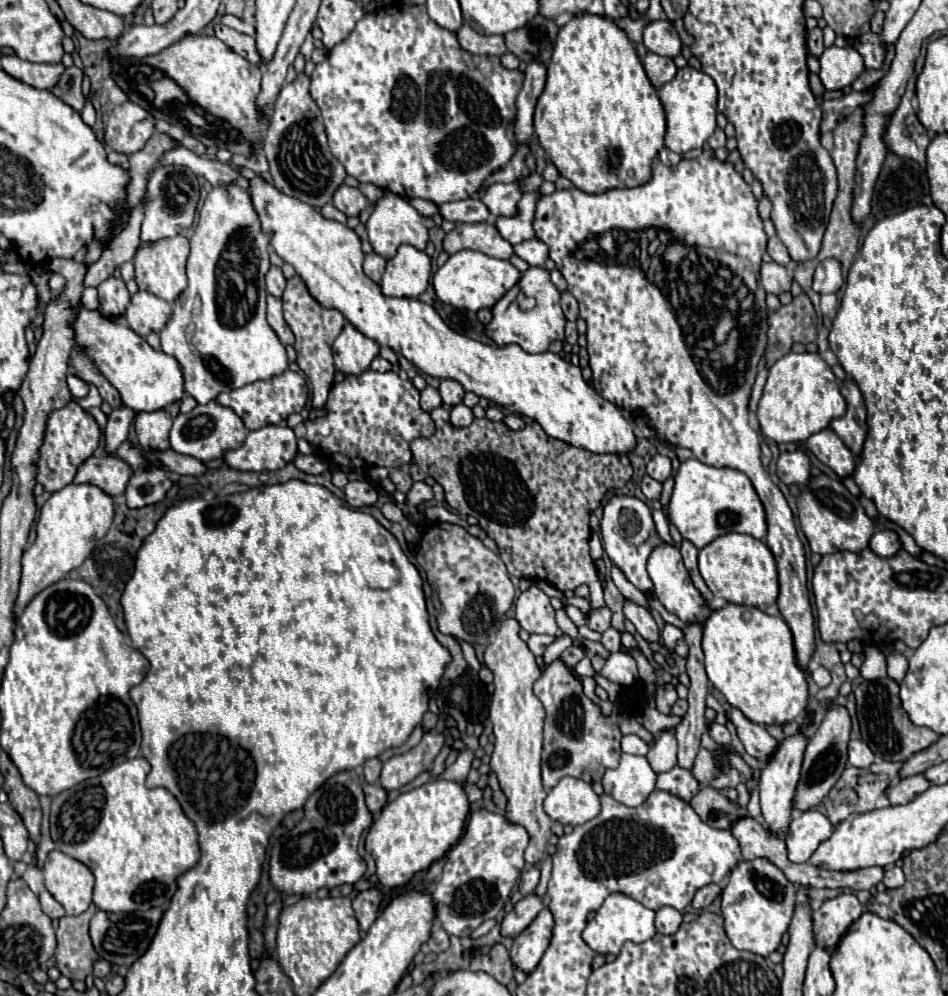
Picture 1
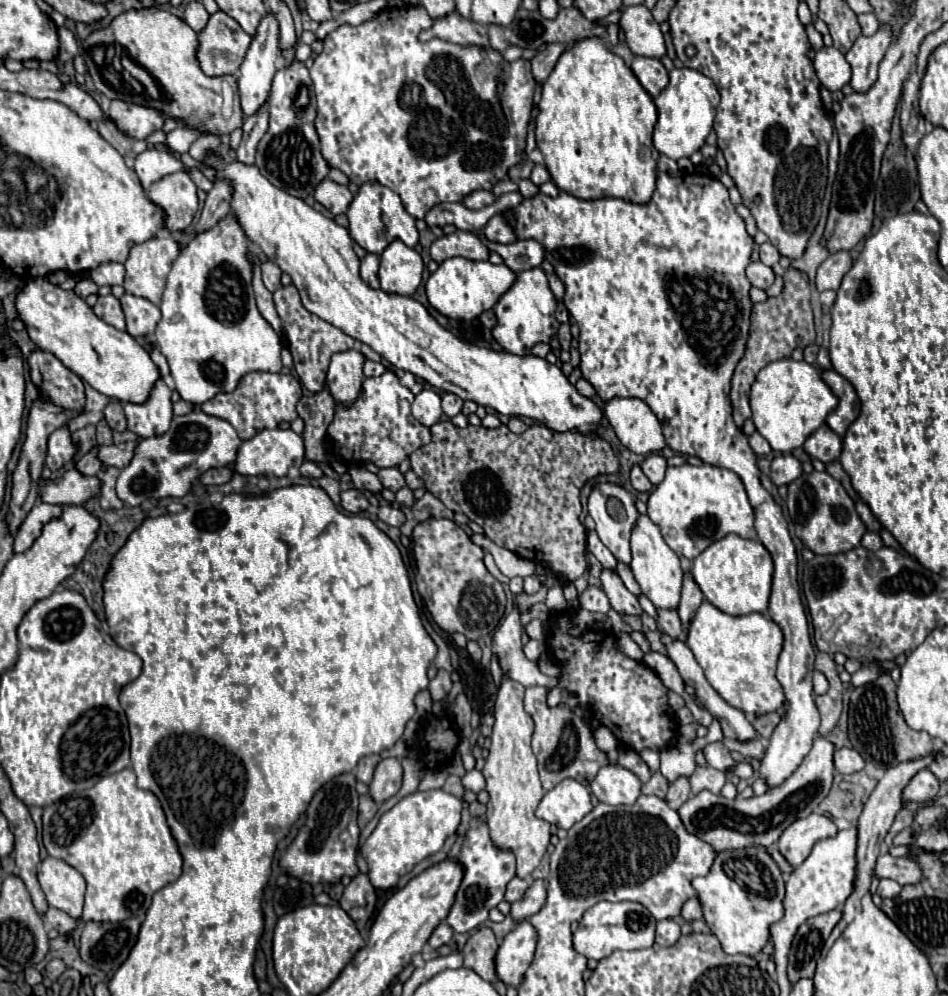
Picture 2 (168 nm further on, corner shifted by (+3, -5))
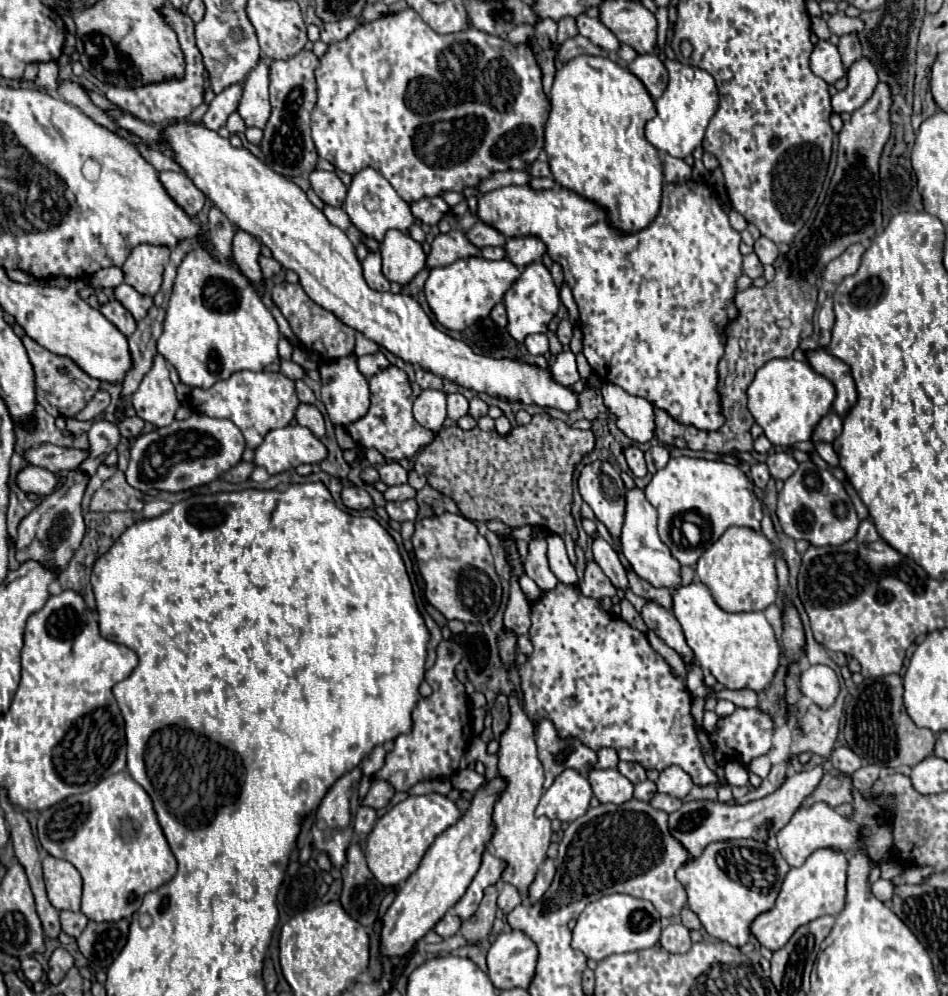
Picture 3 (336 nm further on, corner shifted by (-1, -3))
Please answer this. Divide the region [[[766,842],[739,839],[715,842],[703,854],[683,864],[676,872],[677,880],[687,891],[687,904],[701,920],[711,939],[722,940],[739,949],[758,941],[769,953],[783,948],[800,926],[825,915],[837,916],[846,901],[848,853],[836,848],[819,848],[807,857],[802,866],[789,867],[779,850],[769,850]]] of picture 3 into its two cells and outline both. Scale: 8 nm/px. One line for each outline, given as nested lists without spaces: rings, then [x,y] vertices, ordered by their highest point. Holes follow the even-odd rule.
[[[739,839],[715,842],[703,854],[683,864],[677,880],[687,891],[687,904],[701,920],[711,939],[722,940],[739,949],[756,942],[751,933],[754,920],[775,907],[783,880],[790,867],[779,850],[769,850],[766,842]]]
[[[819,848],[802,866],[790,867],[773,910],[760,915],[751,925],[751,933],[761,948],[769,948],[769,953],[775,953],[789,942],[800,926],[821,916],[839,915],[846,901],[848,866],[848,853],[836,848]]]

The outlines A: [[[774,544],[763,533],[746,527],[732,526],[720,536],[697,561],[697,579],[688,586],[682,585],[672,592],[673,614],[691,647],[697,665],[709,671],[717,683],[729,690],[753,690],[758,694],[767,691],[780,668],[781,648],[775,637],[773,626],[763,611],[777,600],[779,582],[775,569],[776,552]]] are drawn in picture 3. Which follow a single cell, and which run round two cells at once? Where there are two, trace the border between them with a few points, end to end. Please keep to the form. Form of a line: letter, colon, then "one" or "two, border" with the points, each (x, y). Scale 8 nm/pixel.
A: two, border (696, 580), (699, 580), (707, 588), (714, 601), (726, 611), (762, 611)

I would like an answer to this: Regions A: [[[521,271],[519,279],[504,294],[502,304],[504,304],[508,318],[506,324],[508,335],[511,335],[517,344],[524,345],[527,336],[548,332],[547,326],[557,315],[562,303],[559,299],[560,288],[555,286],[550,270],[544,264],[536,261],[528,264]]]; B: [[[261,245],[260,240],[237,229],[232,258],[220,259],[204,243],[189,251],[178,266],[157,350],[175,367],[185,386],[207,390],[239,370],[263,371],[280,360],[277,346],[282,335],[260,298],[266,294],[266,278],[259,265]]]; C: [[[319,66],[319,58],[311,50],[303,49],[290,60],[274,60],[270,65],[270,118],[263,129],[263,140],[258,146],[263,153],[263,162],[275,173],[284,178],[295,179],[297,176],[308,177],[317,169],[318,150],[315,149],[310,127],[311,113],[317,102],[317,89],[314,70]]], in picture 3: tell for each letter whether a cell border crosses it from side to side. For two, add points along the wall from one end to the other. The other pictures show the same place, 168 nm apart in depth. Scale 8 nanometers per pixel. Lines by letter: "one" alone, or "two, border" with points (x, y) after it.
A: one
B: two, border (233, 258), (235, 266), (250, 281), (251, 286), (260, 296)
C: one

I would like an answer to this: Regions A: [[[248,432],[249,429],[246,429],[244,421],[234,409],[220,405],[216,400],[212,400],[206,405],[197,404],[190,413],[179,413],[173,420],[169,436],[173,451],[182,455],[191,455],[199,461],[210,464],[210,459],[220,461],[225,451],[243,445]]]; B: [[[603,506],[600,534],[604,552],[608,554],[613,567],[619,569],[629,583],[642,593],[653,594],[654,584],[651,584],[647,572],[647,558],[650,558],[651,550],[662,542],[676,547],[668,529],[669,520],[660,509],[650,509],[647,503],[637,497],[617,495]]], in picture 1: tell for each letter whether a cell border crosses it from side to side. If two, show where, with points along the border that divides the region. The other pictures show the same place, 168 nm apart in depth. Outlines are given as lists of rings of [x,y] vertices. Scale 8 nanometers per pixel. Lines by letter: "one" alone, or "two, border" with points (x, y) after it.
A: one
B: two, border (653, 510), (651, 519), (655, 526), (655, 531), (663, 541)

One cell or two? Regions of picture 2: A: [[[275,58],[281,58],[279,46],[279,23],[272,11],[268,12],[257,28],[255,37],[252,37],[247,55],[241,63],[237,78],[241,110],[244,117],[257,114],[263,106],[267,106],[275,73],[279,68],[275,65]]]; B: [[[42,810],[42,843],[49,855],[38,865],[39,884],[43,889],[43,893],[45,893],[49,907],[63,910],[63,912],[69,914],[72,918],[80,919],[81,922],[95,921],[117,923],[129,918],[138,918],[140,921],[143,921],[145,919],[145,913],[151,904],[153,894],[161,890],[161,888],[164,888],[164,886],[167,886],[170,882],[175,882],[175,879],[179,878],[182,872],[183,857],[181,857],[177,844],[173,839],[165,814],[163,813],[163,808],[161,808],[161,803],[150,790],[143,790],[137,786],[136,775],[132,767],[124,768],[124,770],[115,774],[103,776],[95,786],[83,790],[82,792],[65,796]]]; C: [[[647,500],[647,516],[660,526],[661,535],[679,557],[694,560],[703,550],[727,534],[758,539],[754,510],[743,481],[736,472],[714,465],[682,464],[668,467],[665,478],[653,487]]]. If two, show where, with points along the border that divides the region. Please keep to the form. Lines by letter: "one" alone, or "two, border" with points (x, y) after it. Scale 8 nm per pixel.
A: one
B: two, border (48, 856), (59, 857), (66, 861), (84, 879), (85, 890), (80, 918)
C: one

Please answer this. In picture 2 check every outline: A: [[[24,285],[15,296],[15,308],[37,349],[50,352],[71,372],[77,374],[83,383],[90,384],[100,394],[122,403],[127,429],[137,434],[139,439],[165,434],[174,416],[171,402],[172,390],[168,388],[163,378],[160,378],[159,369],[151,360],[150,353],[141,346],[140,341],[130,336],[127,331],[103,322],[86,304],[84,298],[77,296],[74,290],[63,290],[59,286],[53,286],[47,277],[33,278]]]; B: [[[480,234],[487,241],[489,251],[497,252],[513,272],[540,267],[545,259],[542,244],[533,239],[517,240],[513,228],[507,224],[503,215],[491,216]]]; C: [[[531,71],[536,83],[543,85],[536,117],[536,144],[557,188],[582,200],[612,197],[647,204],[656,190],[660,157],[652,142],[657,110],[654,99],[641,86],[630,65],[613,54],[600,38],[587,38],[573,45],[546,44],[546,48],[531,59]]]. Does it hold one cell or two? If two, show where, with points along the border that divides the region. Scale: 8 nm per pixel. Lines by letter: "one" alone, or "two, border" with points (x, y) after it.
A: two, border (159, 376), (145, 401), (141, 403), (127, 401), (123, 405)
B: two, border (517, 240), (509, 243), (490, 242), (488, 244)
C: two, border (568, 45), (544, 79), (544, 83)

